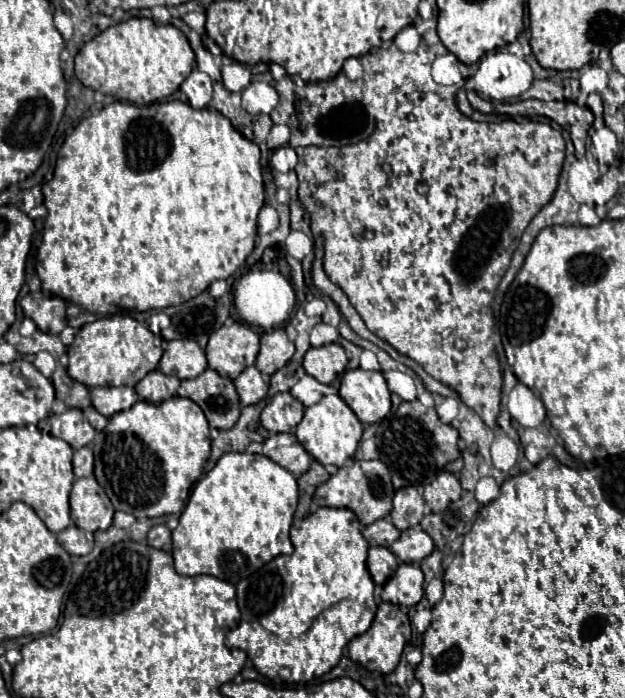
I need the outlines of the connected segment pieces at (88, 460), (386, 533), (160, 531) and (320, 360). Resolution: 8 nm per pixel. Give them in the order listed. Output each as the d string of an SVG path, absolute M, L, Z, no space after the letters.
M82 447L78 451L74 451L74 459L72 459L72 465L74 465L74 475L76 477L88 477L88 475L94 475L94 455L88 447Z
M378 519L372 525L362 527L362 535L370 545L382 545L382 547L390 547L398 537L400 531L392 525L390 519Z
M156 525L148 531L148 545L154 549L162 551L172 551L172 539L170 539L170 529L166 525Z
M338 343L312 347L304 355L306 373L326 385L336 381L346 371L346 365L348 365L346 351Z

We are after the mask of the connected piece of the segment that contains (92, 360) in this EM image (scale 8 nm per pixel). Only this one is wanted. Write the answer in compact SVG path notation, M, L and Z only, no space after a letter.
M112 315L96 319L94 323L84 325L74 343L68 347L68 375L88 387L96 385L126 385L134 387L146 373L158 367L163 355L163 338L154 334L143 323L128 315Z

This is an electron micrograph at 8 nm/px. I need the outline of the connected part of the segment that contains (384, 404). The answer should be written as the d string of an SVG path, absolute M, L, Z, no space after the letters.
M346 371L340 381L340 397L362 423L378 423L390 412L390 391L380 371Z

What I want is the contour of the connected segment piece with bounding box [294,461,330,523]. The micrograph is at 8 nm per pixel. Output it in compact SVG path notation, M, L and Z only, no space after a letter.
M312 461L310 469L298 477L298 487L300 487L300 499L298 499L298 509L294 513L294 521L298 523L300 519L304 519L308 513L310 513L310 501L312 501L312 495L316 491L316 487L324 481L328 481L330 475L328 471L324 469L324 465L320 465L318 461Z

